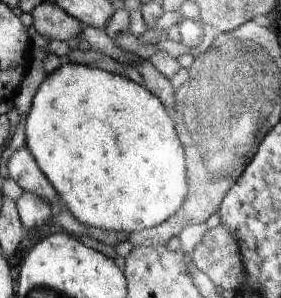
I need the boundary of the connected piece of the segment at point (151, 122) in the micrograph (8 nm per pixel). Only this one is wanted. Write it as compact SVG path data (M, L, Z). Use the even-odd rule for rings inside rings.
M64 61L60 68L48 75L38 87L38 92L32 100L26 122L24 122L24 130L26 131L25 147L30 150L30 154L34 156L40 171L52 184L59 199L62 200L60 202L63 208L70 211L86 227L92 226L108 231L116 230L116 232L124 231L129 234L141 232L163 224L182 208L186 200L189 189L185 151L176 133L175 122L170 119L162 102L154 94L151 94L142 83L136 84L124 75L114 75L98 68L89 68L88 66Z

